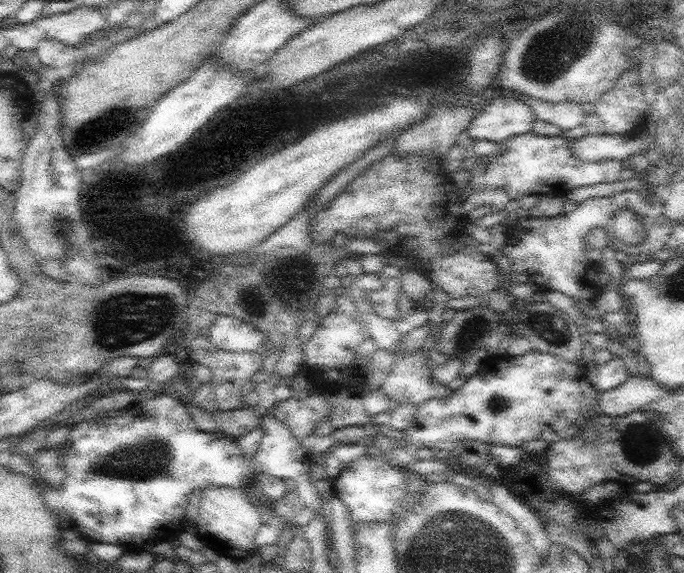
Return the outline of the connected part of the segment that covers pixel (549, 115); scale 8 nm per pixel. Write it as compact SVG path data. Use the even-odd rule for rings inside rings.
M517 94L517 96L532 107L538 119L560 126L564 131L582 125L587 117L586 106L576 101L566 100L554 104L527 94Z

